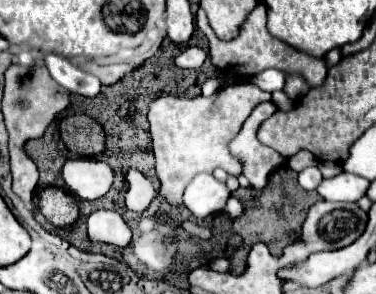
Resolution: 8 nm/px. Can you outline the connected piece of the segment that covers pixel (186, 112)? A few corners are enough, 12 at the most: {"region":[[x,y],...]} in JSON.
{"region":[[251,82],[151,104],[159,194],[199,172],[239,176],[227,146],[271,94]]}

